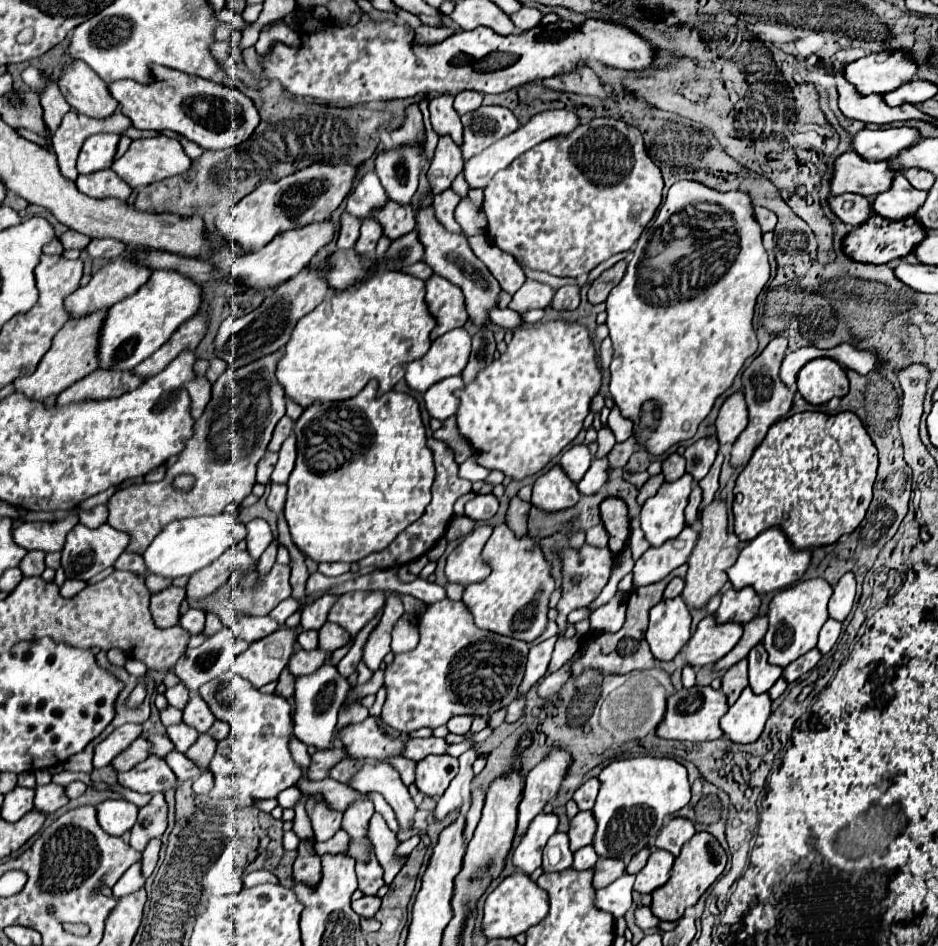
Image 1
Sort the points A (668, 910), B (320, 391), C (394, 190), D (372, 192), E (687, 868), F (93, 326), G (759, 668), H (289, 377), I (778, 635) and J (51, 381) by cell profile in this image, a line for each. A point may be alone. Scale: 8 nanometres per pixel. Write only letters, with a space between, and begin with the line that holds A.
A E
B H
C
D
F J
G
I

